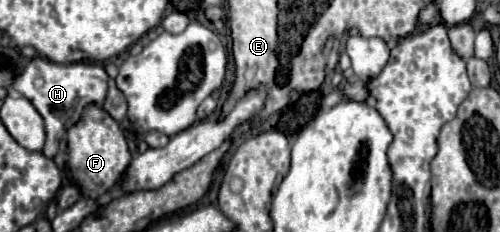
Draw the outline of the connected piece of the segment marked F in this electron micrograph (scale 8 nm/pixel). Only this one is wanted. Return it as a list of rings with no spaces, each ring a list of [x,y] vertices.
[[[88,104],[80,116],[80,120],[68,128],[68,168],[70,174],[80,188],[80,192],[88,198],[98,198],[106,194],[118,178],[124,174],[126,166],[130,164],[132,156],[128,152],[128,144],[124,132],[120,130],[118,122],[106,114],[96,104]]]

